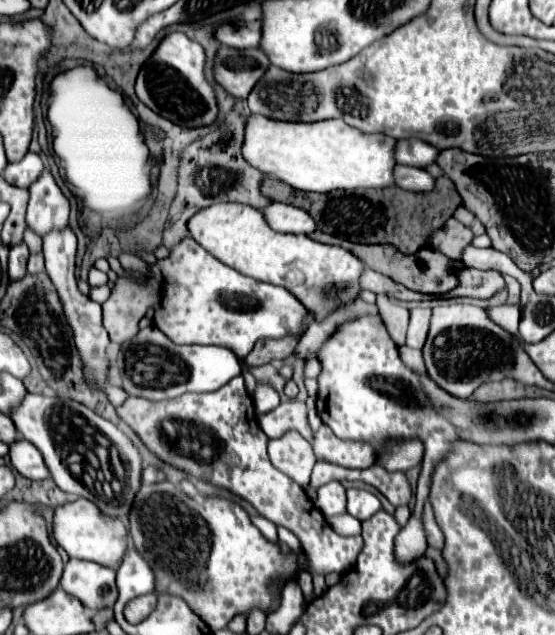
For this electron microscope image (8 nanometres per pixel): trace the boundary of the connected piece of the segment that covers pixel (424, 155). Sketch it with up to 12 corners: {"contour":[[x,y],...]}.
{"contour":[[400,139],[396,161],[428,167],[440,157],[440,149],[420,139]]}

